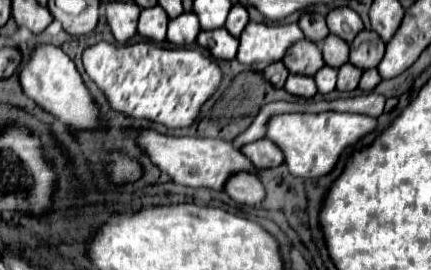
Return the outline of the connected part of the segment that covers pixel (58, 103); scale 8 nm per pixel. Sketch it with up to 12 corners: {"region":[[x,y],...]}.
{"region":[[39,44],[19,70],[23,92],[71,128],[99,108],[73,60]]}

